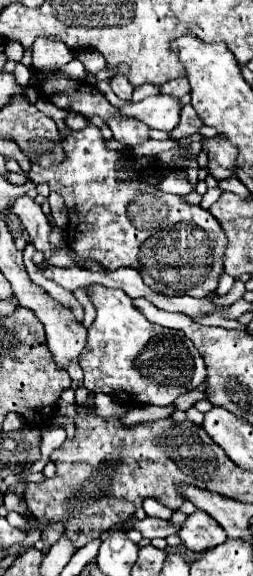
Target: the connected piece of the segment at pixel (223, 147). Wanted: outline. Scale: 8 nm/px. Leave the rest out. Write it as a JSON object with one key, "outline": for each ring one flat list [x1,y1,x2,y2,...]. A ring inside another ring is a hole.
{"outline":[[221,135,219,141,205,139,203,149,208,154,208,168,218,181,227,179,235,172,235,147]]}

